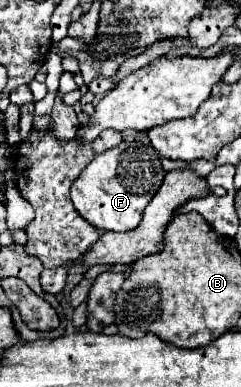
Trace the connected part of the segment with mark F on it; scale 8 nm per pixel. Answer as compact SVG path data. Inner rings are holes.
M121 141L119 147L95 157L71 185L71 201L79 215L103 231L131 231L141 223L143 211L165 179L159 153L139 141Z

